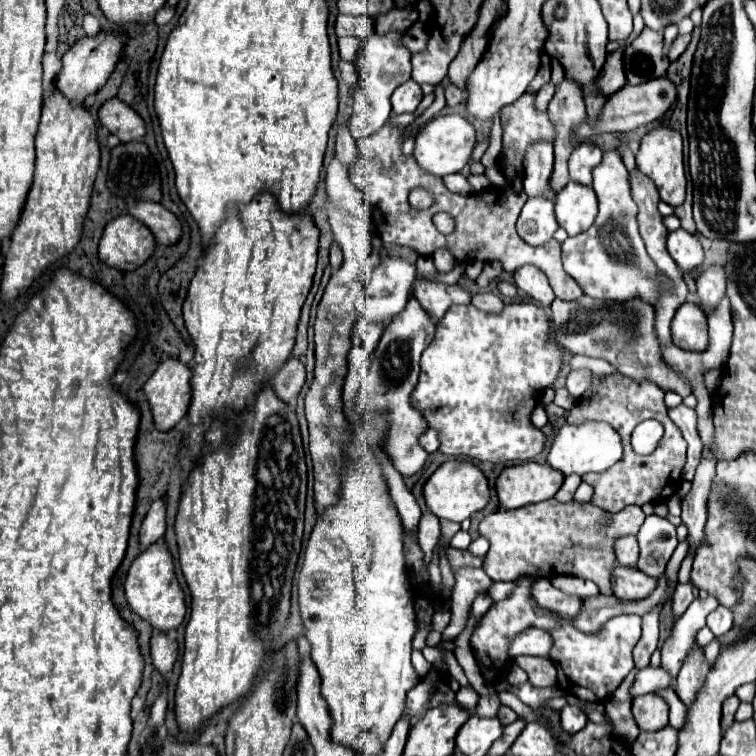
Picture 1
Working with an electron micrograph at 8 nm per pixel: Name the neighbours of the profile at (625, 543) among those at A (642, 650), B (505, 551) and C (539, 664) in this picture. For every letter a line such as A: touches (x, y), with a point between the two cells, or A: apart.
A: apart
B: touches (613, 542)
C: apart

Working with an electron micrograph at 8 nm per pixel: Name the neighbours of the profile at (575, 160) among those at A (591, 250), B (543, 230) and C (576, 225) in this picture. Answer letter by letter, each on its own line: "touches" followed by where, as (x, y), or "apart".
A: touches (594, 167)
B: apart
C: touches (580, 183)

